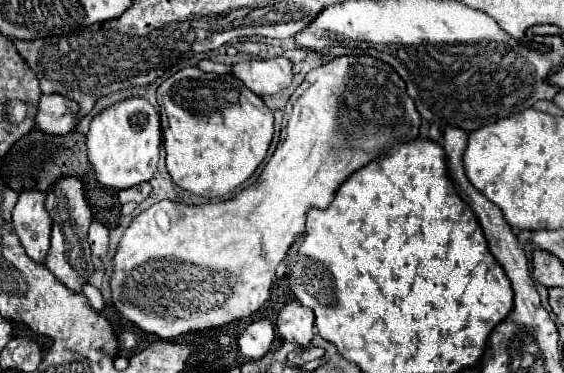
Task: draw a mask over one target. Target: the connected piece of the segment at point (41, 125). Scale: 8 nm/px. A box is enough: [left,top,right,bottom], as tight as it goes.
[36,94,76,134]

